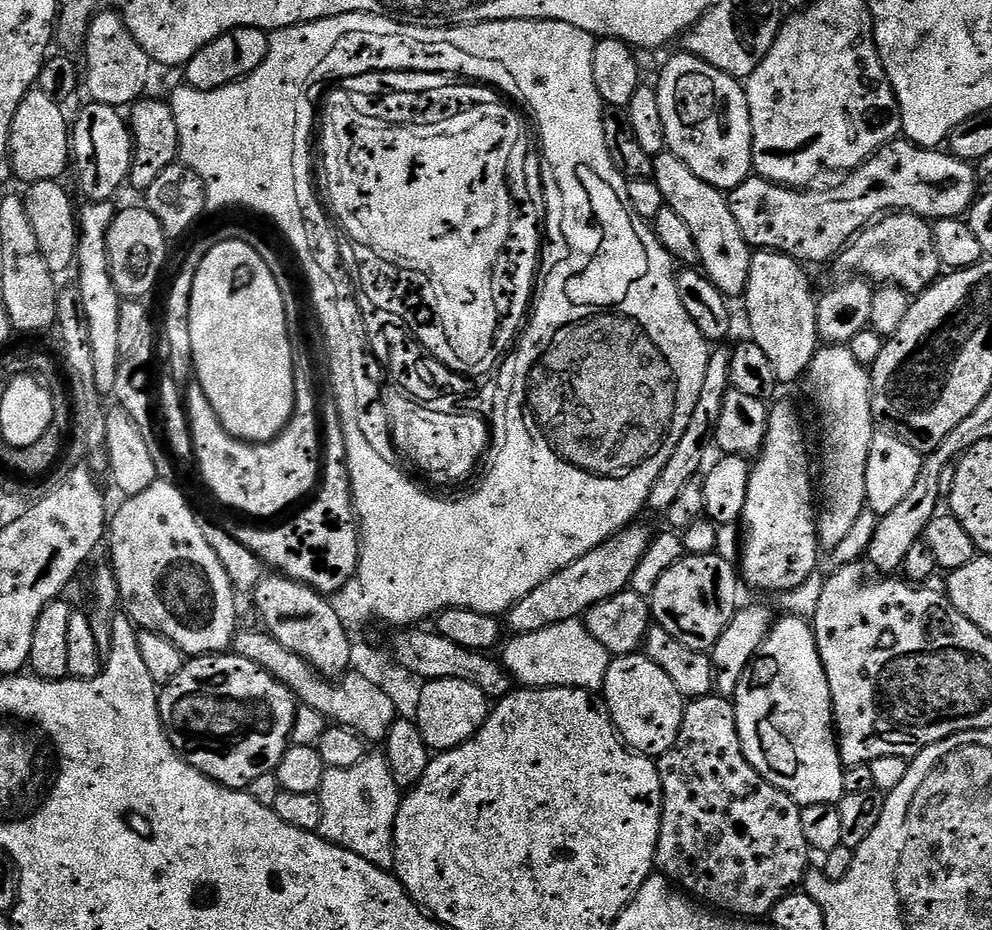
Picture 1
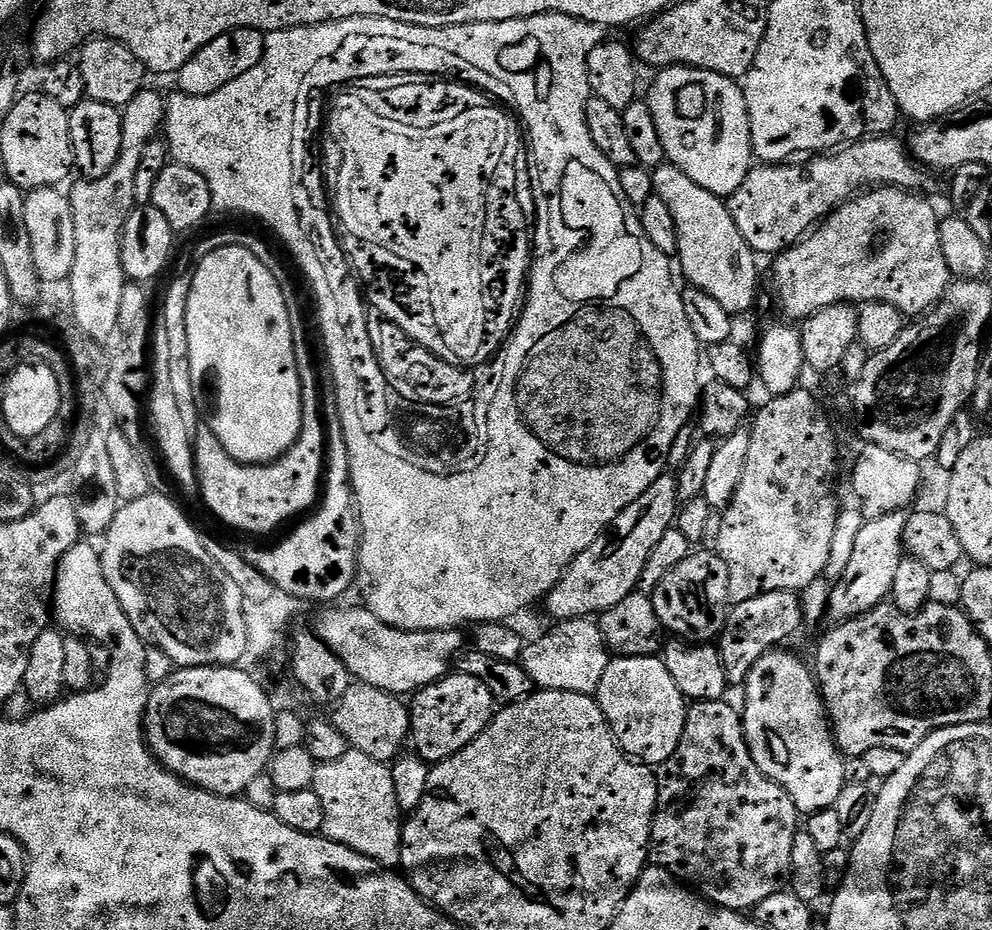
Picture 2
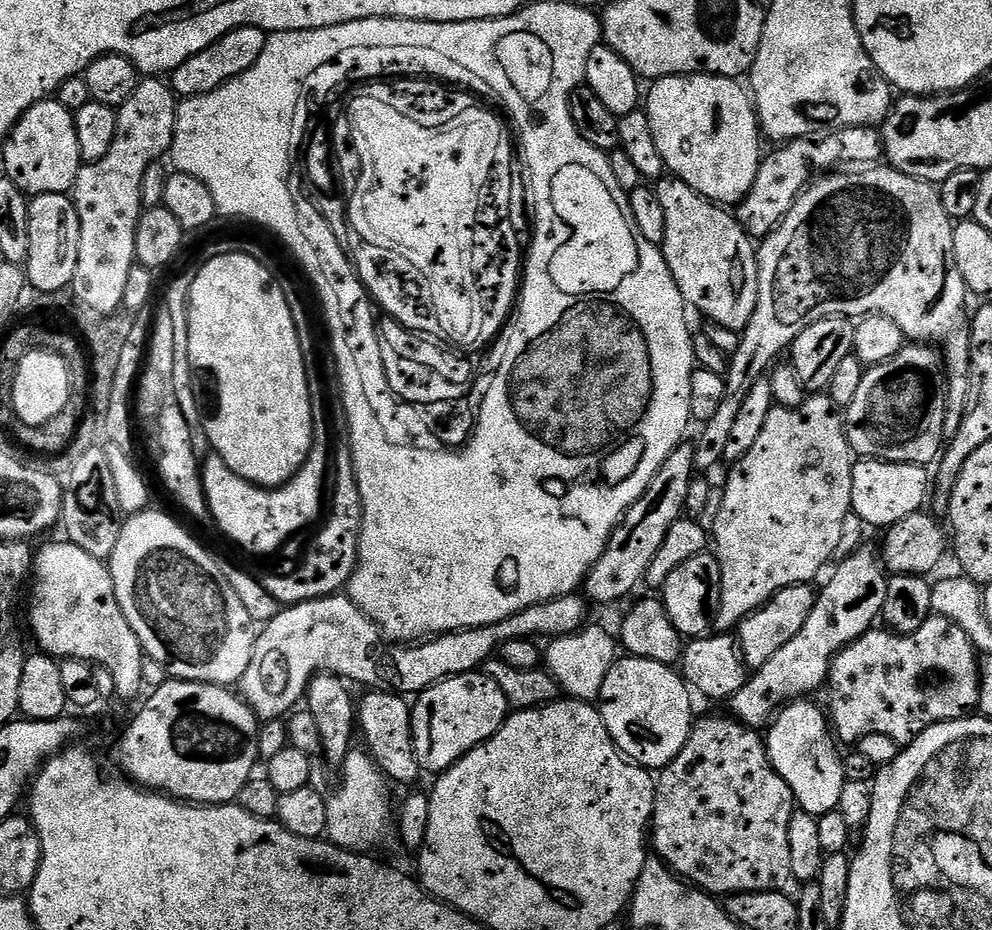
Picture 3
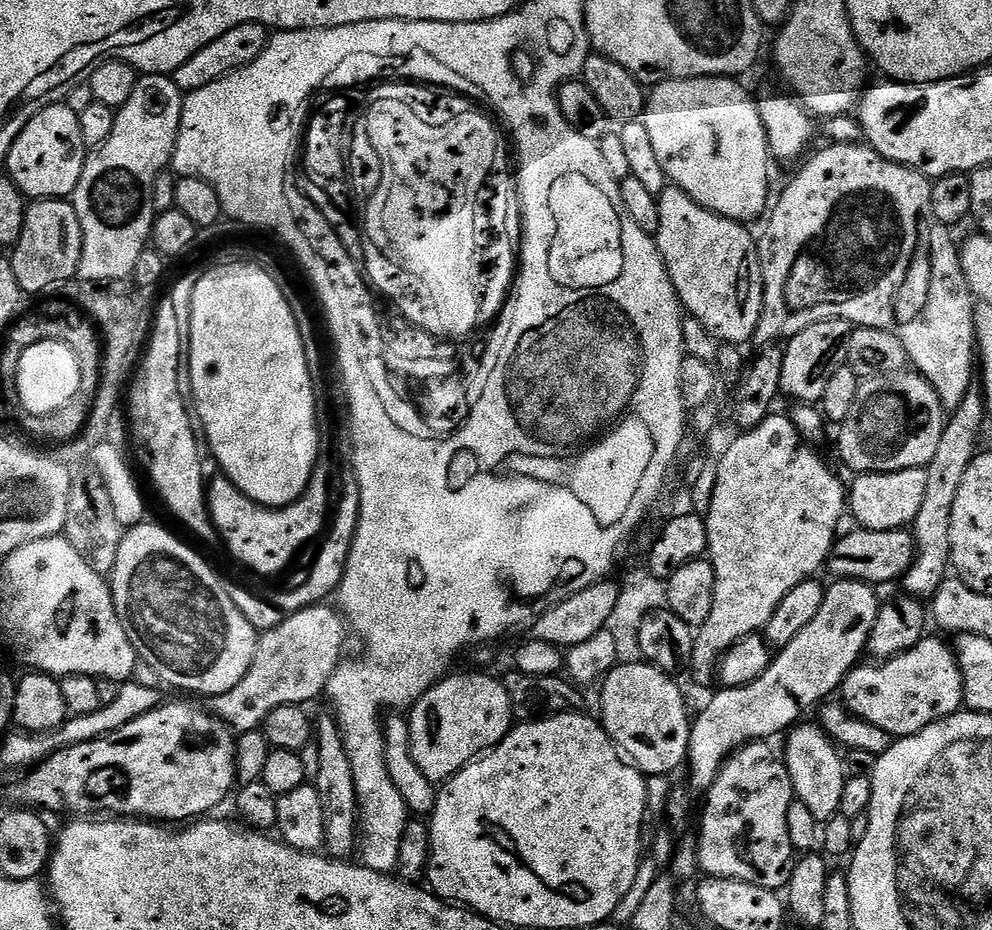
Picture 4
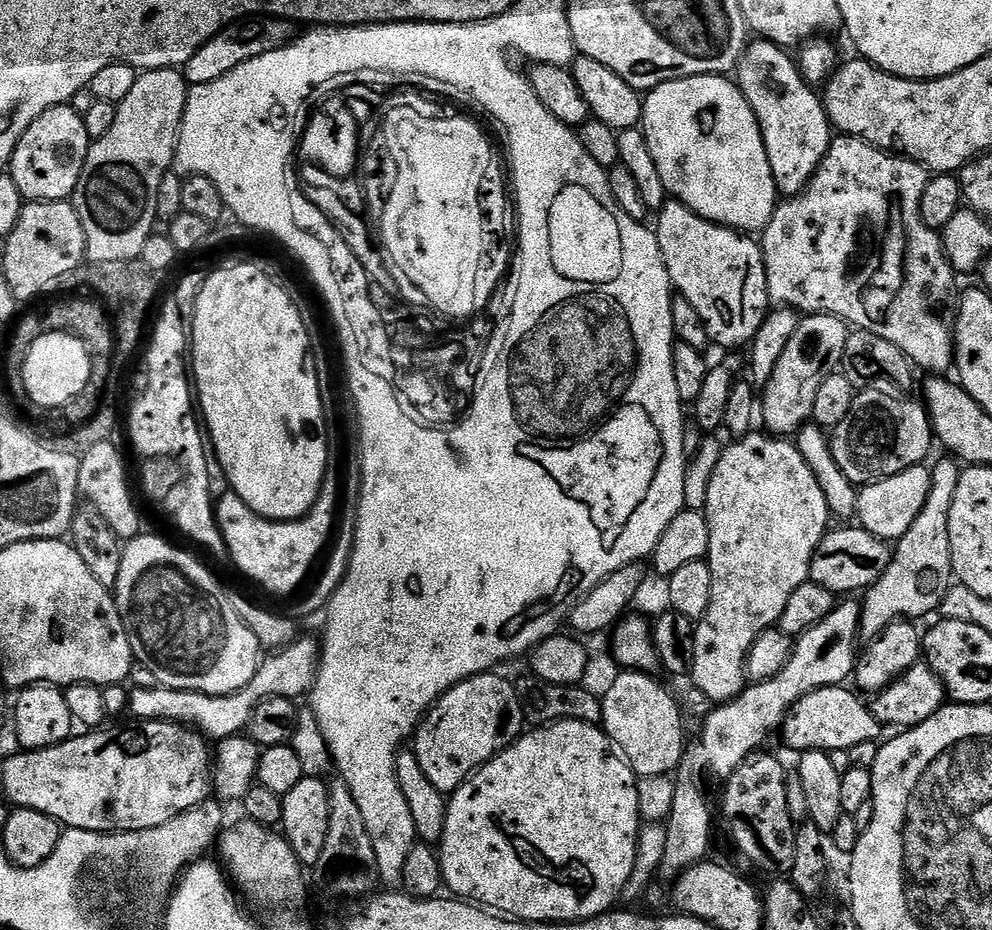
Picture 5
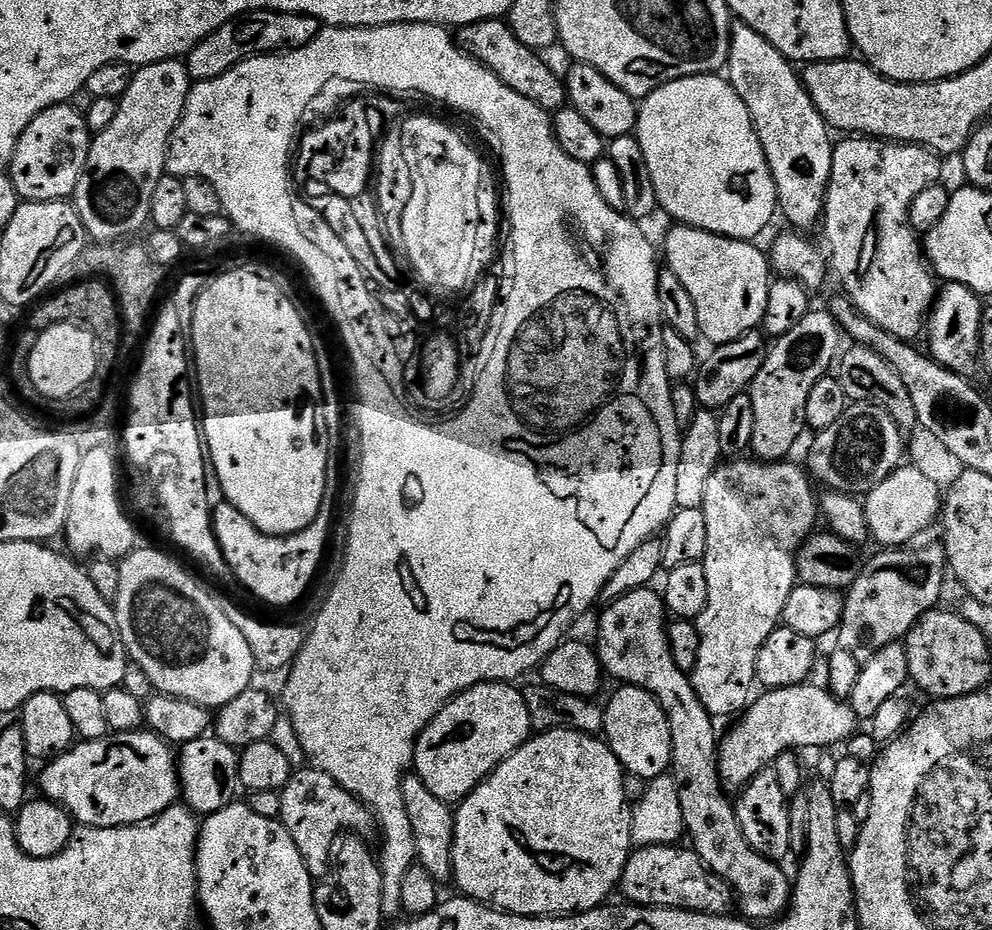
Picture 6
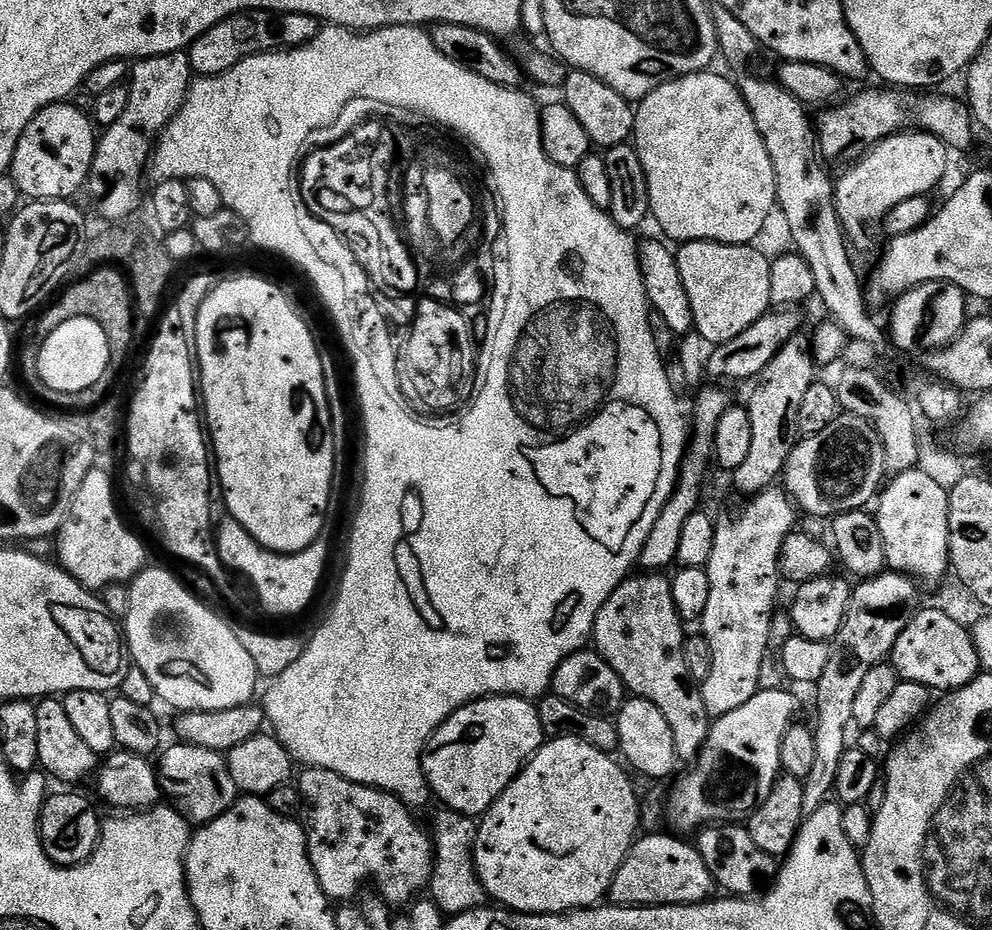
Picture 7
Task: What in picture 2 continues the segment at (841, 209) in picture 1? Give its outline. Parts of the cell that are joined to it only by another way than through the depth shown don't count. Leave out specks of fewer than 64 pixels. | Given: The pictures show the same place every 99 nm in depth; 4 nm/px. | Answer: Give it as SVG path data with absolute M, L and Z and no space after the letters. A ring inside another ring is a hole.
M896 134L869 136L841 147L831 154L820 154L809 160L812 160L809 164L796 164L800 162L757 163L746 174L742 186L738 186L738 190L734 190L734 194L727 197L726 203L730 210L730 218L734 218L734 226L738 226L738 234L742 234L742 238L746 238L752 251L761 257L775 258L787 248L793 248L799 244L824 217L829 216L841 204L851 200L861 190L868 190L873 186L924 190L920 188L928 184L929 173L913 160L909 145L905 141L903 144Z

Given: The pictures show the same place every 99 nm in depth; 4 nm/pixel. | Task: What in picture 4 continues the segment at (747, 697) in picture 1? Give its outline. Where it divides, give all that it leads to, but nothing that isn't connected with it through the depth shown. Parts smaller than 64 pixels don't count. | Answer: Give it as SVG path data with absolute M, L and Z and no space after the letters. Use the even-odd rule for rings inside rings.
M801 723L787 733L788 745L782 748L782 759L792 779L795 799L807 806L817 822L827 822L839 813L846 769L841 753L836 753L837 745L828 739L828 733L815 723L808 723Z

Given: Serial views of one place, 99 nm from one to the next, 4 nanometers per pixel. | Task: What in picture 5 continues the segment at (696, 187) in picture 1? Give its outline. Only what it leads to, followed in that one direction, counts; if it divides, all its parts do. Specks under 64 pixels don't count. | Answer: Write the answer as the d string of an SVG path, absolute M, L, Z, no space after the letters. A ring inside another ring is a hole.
M669 199L655 220L654 231L658 238L658 246L662 250L664 265L672 279L673 289L679 295L685 296L690 306L694 306L694 310L698 310L698 318L702 318L706 326L709 341L729 350L740 347L743 349L751 345L754 334L758 334L758 326L764 324L764 317L770 311L766 266L761 245L757 241L755 244L751 235L724 228L721 224L715 224L694 214L679 200Z

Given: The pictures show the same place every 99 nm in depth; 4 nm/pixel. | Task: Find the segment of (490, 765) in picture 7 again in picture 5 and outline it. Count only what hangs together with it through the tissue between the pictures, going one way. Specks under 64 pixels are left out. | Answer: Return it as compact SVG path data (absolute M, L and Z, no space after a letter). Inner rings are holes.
M495 671L483 672L481 676L471 676L468 680L458 682L450 691L440 695L414 733L414 751L418 763L421 764L426 778L430 778L430 782L434 782L434 786L438 786L442 793L451 794L462 787L472 773L519 740L525 731L526 721L520 705L520 695L516 692L516 684L496 675L500 674Z

